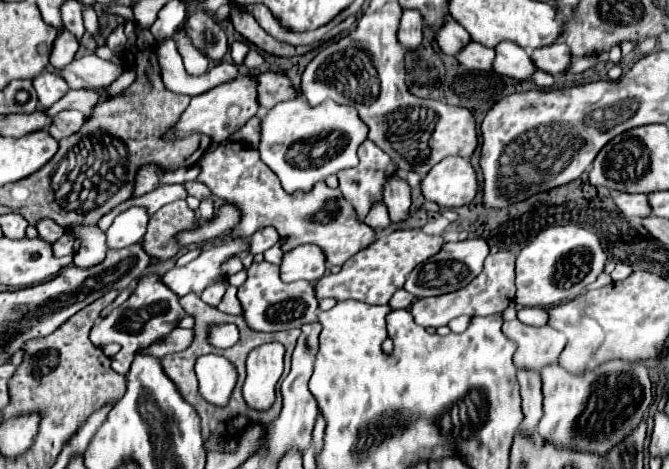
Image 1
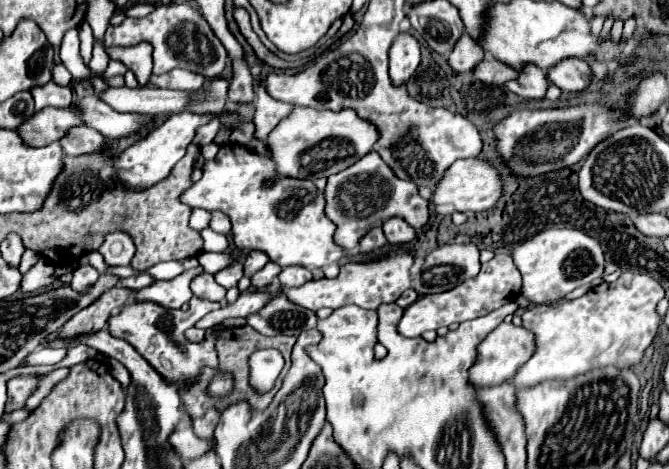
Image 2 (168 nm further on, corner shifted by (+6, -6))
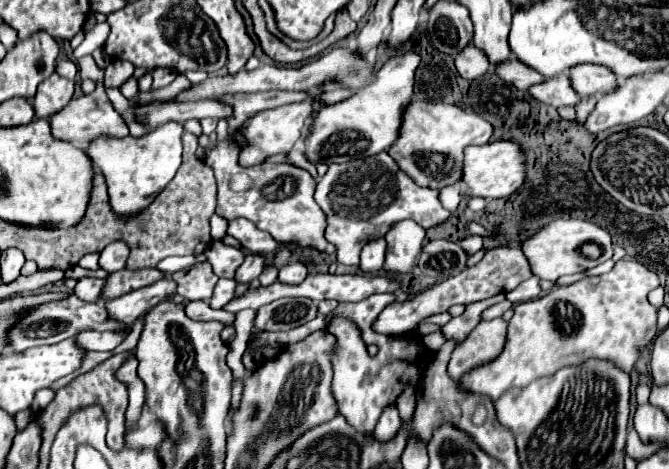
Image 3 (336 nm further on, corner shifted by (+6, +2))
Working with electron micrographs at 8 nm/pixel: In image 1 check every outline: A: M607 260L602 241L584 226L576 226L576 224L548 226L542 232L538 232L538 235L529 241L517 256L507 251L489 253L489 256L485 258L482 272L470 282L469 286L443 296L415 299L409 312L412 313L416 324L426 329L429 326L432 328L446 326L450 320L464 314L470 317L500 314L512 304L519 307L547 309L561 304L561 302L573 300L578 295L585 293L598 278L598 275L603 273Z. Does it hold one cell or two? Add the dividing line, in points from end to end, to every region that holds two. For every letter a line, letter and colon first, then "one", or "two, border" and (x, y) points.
A: two, border (516, 256), (514, 258), (515, 292), (512, 300), (513, 303)

